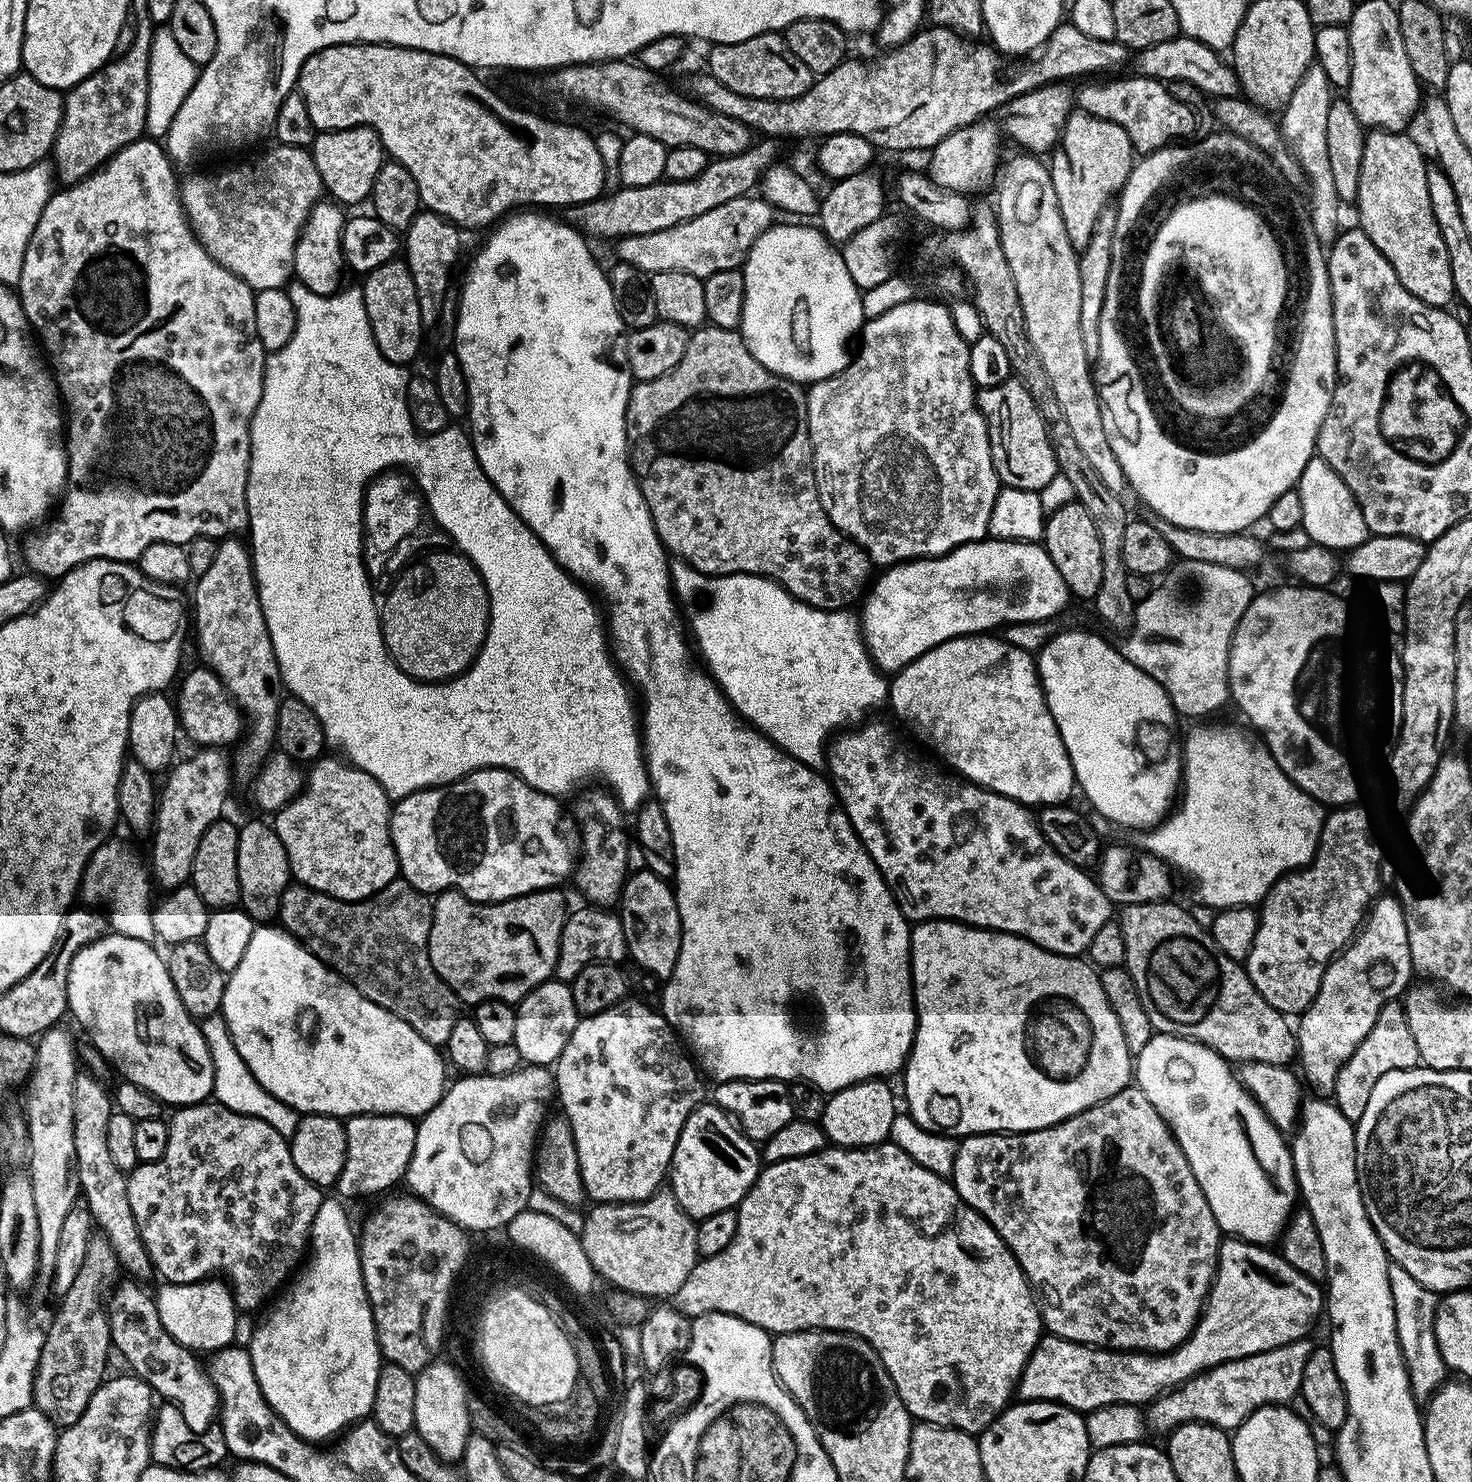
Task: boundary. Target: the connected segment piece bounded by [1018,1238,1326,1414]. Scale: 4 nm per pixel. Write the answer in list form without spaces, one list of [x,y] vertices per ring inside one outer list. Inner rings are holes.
[[[1221,1239],[1216,1276],[1212,1279],[1212,1288],[1208,1291],[1204,1311],[1200,1314],[1196,1329],[1188,1335],[1183,1344],[1179,1344],[1170,1352],[1163,1354],[1122,1352],[1091,1344],[1075,1344],[1069,1340],[1060,1340],[1051,1334],[1045,1335],[1032,1351],[1032,1357],[1028,1359],[1024,1372],[1020,1375],[1019,1399],[1021,1401],[1052,1400],[1055,1404],[1065,1404],[1068,1408],[1075,1408],[1081,1414],[1111,1404],[1148,1406],[1157,1396],[1179,1388],[1181,1384],[1206,1371],[1207,1368],[1305,1339],[1309,1335],[1308,1331],[1311,1330],[1312,1323],[1316,1320],[1316,1315],[1319,1312],[1321,1315],[1326,1304],[1321,1285],[1306,1274],[1294,1270],[1294,1266],[1286,1263],[1279,1251],[1271,1252],[1272,1250],[1268,1246],[1250,1244],[1247,1240]]]

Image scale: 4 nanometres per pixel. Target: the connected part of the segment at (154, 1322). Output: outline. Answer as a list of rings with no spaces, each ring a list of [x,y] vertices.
[[[126,1280],[126,1283],[119,1283],[111,1293],[108,1300],[109,1324],[111,1326],[111,1340],[113,1349],[119,1351],[126,1360],[133,1375],[147,1382],[155,1395],[172,1403],[176,1408],[182,1410],[182,1418],[189,1425],[190,1430],[195,1433],[205,1432],[217,1419],[220,1409],[220,1398],[213,1382],[208,1377],[207,1371],[199,1364],[199,1357],[191,1349],[182,1347],[176,1339],[166,1333],[158,1317],[158,1310],[155,1299],[141,1289],[141,1285]]]

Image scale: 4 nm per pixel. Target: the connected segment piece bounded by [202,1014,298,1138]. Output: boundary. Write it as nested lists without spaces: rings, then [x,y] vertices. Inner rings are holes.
[[[219,1014],[209,1016],[207,1020],[203,1021],[202,1031],[210,1050],[210,1062],[214,1062],[212,1096],[215,1103],[226,1106],[243,1116],[262,1118],[262,1122],[274,1126],[274,1130],[278,1130],[278,1134],[290,1138],[296,1129],[297,1112],[290,1106],[286,1106],[286,1102],[278,1102],[278,1098],[274,1098],[274,1094],[266,1091],[258,1082],[258,1078],[254,1078],[254,1074],[250,1074],[250,1066],[246,1066],[246,1062],[242,1062],[242,1054],[238,1054],[223,1016]]]

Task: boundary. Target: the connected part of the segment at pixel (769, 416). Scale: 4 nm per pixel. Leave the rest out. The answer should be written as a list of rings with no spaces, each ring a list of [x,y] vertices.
[[[716,324],[695,329],[689,335],[682,362],[678,362],[674,370],[662,374],[662,378],[633,383],[624,415],[624,425],[632,474],[640,485],[640,492],[652,515],[658,538],[677,561],[688,564],[704,576],[764,576],[779,584],[796,600],[808,604],[811,608],[820,608],[824,612],[851,609],[851,604],[856,599],[857,603],[865,595],[874,565],[856,541],[837,532],[820,501],[816,485],[816,467],[812,465],[812,443],[808,433],[808,397],[805,389],[795,380],[788,380],[766,370],[766,366],[762,366],[762,362],[758,362],[758,358],[750,354],[744,337],[737,329],[720,328]]]

